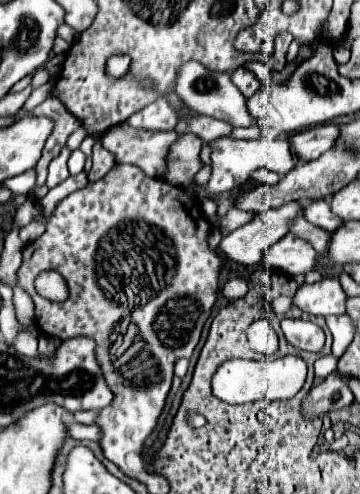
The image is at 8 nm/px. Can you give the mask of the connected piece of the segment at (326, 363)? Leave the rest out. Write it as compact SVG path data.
M331 354L329 356L323 356L323 358L319 358L315 362L315 376L317 378L325 378L331 372L335 372L335 368L337 368L337 358L331 356Z

